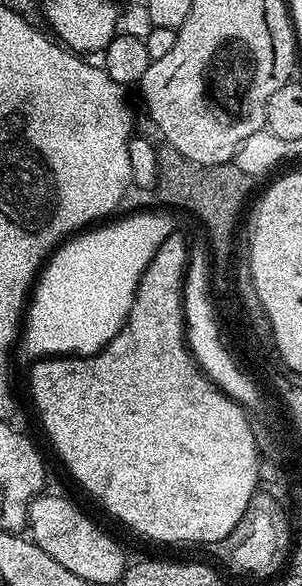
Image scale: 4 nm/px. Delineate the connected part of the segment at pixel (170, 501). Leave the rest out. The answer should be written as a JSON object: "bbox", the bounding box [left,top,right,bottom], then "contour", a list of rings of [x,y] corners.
{"bbox":[29,233,259,545],"contour":[[[175,233],[159,245],[155,257],[141,274],[141,284],[137,286],[137,296],[129,310],[129,316],[119,329],[119,333],[105,348],[93,355],[80,357],[41,357],[29,371],[29,391],[33,394],[33,403],[41,414],[41,423],[49,434],[55,450],[61,454],[65,467],[118,519],[126,523],[133,531],[154,539],[157,543],[209,543],[216,545],[243,517],[251,497],[259,487],[259,456],[257,453],[258,436],[253,435],[251,419],[235,400],[229,398],[205,375],[189,350],[186,342],[186,325],[182,291],[185,274],[189,267],[190,240],[185,240],[181,233]]]}

